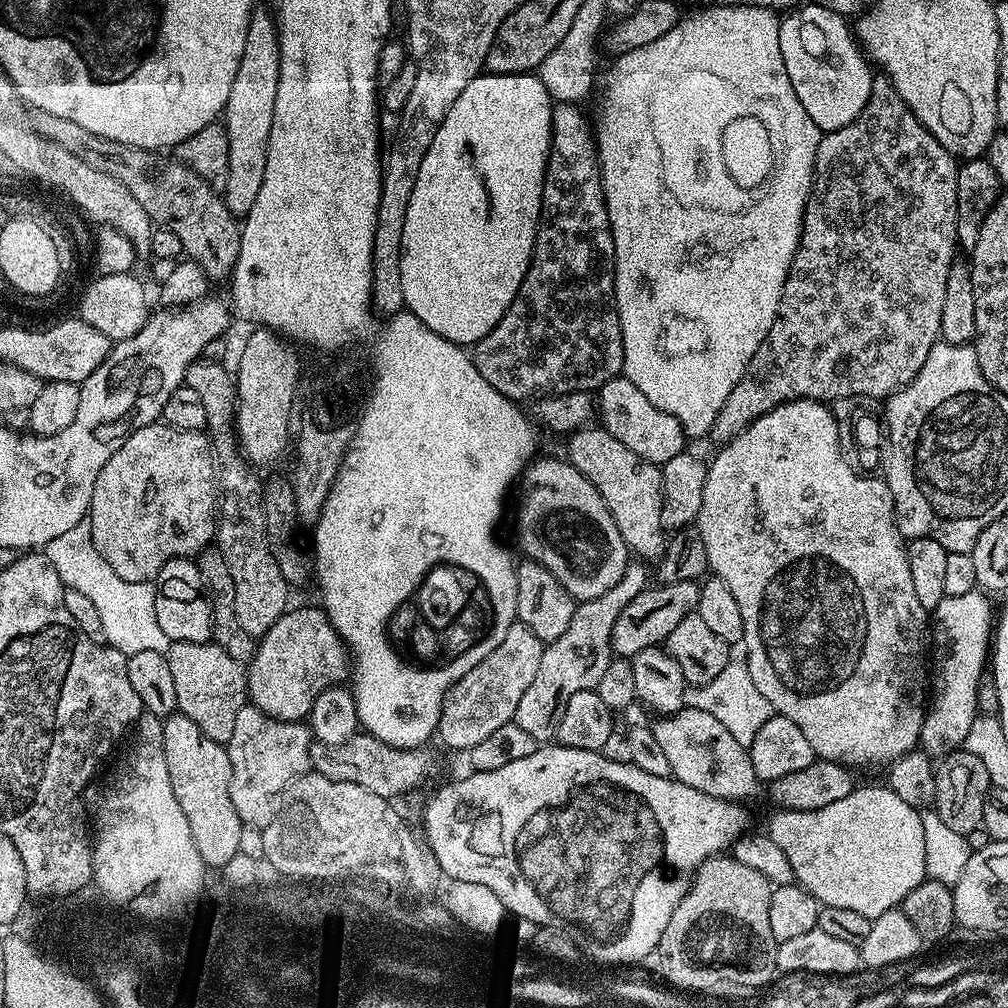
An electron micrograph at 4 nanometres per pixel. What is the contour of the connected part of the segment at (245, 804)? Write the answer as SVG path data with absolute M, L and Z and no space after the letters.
M251 706L238 710L234 734L230 734L226 747L230 758L230 802L234 802L235 816L243 824L263 830L275 818L284 789L309 771L313 743L307 723L276 720Z

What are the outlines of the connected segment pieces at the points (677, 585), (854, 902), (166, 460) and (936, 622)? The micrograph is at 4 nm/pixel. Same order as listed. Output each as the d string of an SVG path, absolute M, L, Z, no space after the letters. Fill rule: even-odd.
M695 580L674 582L673 584L661 583L658 588L645 587L644 591L638 593L618 614L612 631L612 651L617 657L631 658L647 648L663 645L668 639L670 630L682 622L691 612L695 612L698 606L698 594L700 584Z
M856 786L853 787L850 794L846 794L846 798L842 798L838 802L830 802L830 806L822 806L814 810L794 810L793 808L776 810L776 813L768 820L766 834L786 853L786 859L790 861L790 866L794 866L795 883L810 894L814 894L814 898L819 900L821 905L839 906L841 910L854 910L857 914L866 914L866 918L874 921L882 914L899 909L903 905L906 894L910 894L910 890L914 890L914 886L921 884L928 875L924 821L925 817L922 815L921 809L914 807L910 802L902 802L902 798L898 798L898 794L894 794L892 788L887 786L860 788L860 786Z
M147 424L124 437L122 446L102 466L94 482L90 519L92 545L110 562L110 570L126 582L152 582L166 562L195 557L213 543L218 519L218 492L208 488L210 440L203 431L170 434L167 424Z
M977 590L970 594L944 596L933 609L930 666L934 668L934 698L931 697L929 710L925 713L919 743L931 757L943 757L961 747L978 715L977 686L984 678L994 630L994 608L992 612L989 600L985 593Z

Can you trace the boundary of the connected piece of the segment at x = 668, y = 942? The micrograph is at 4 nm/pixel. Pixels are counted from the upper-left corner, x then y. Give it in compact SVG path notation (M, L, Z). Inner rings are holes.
M721 854L712 856L701 868L696 869L688 886L688 892L680 899L674 914L670 914L670 922L666 922L666 930L662 930L662 938L658 938L658 946L648 955L647 963L656 967L656 972L664 980L669 980L671 987L678 990L682 984L696 984L697 988L708 988L726 984L728 987L742 987L745 990L760 988L763 984L773 983L777 975L776 967L776 945L778 941L774 938L774 933L770 930L770 898L772 897L773 885L768 883L758 870L753 870L750 866L742 866L742 862L735 860L731 854Z

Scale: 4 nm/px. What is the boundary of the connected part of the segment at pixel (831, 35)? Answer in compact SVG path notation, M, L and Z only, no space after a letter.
M819 2L805 3L780 21L778 46L782 46L782 62L802 110L810 114L821 133L842 130L862 114L870 98L874 68L849 21L834 10L826 10Z

